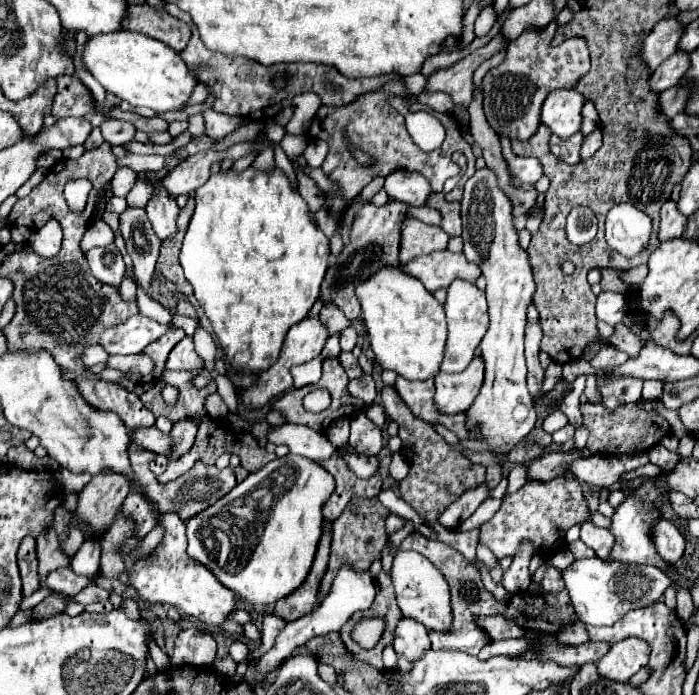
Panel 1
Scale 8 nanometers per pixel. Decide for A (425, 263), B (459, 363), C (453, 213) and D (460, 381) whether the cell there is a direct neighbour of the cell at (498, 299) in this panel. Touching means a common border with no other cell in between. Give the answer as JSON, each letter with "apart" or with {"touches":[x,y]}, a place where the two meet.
{"A":{"touches":[473,262]},"B":{"touches":[488,317]},"C":{"touches":[461,219]},"D":{"touches":[481,385]}}

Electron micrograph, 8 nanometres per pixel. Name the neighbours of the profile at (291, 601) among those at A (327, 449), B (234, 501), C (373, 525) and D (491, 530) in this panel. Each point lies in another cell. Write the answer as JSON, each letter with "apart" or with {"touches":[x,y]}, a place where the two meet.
{"A":"apart","B":{"touches":[307,573]},"C":{"touches":[328,562]},"D":"apart"}

